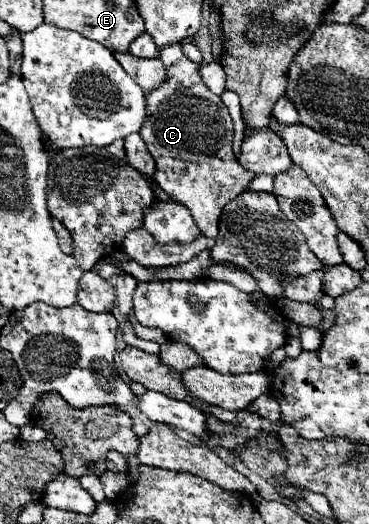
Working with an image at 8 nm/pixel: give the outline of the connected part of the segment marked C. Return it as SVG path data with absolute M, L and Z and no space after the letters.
M166 45L162 49L162 61L168 69L168 79L148 93L148 119L144 127L140 129L142 139L146 141L148 151L152 153L156 161L156 183L168 193L170 199L186 205L198 225L198 229L206 237L218 235L218 217L226 203L230 203L236 195L240 195L248 183L252 181L254 173L246 171L236 155L232 153L232 137L234 137L234 123L224 107L222 99L218 95L212 95L212 91L202 83L198 65L192 63L180 49L180 45Z

